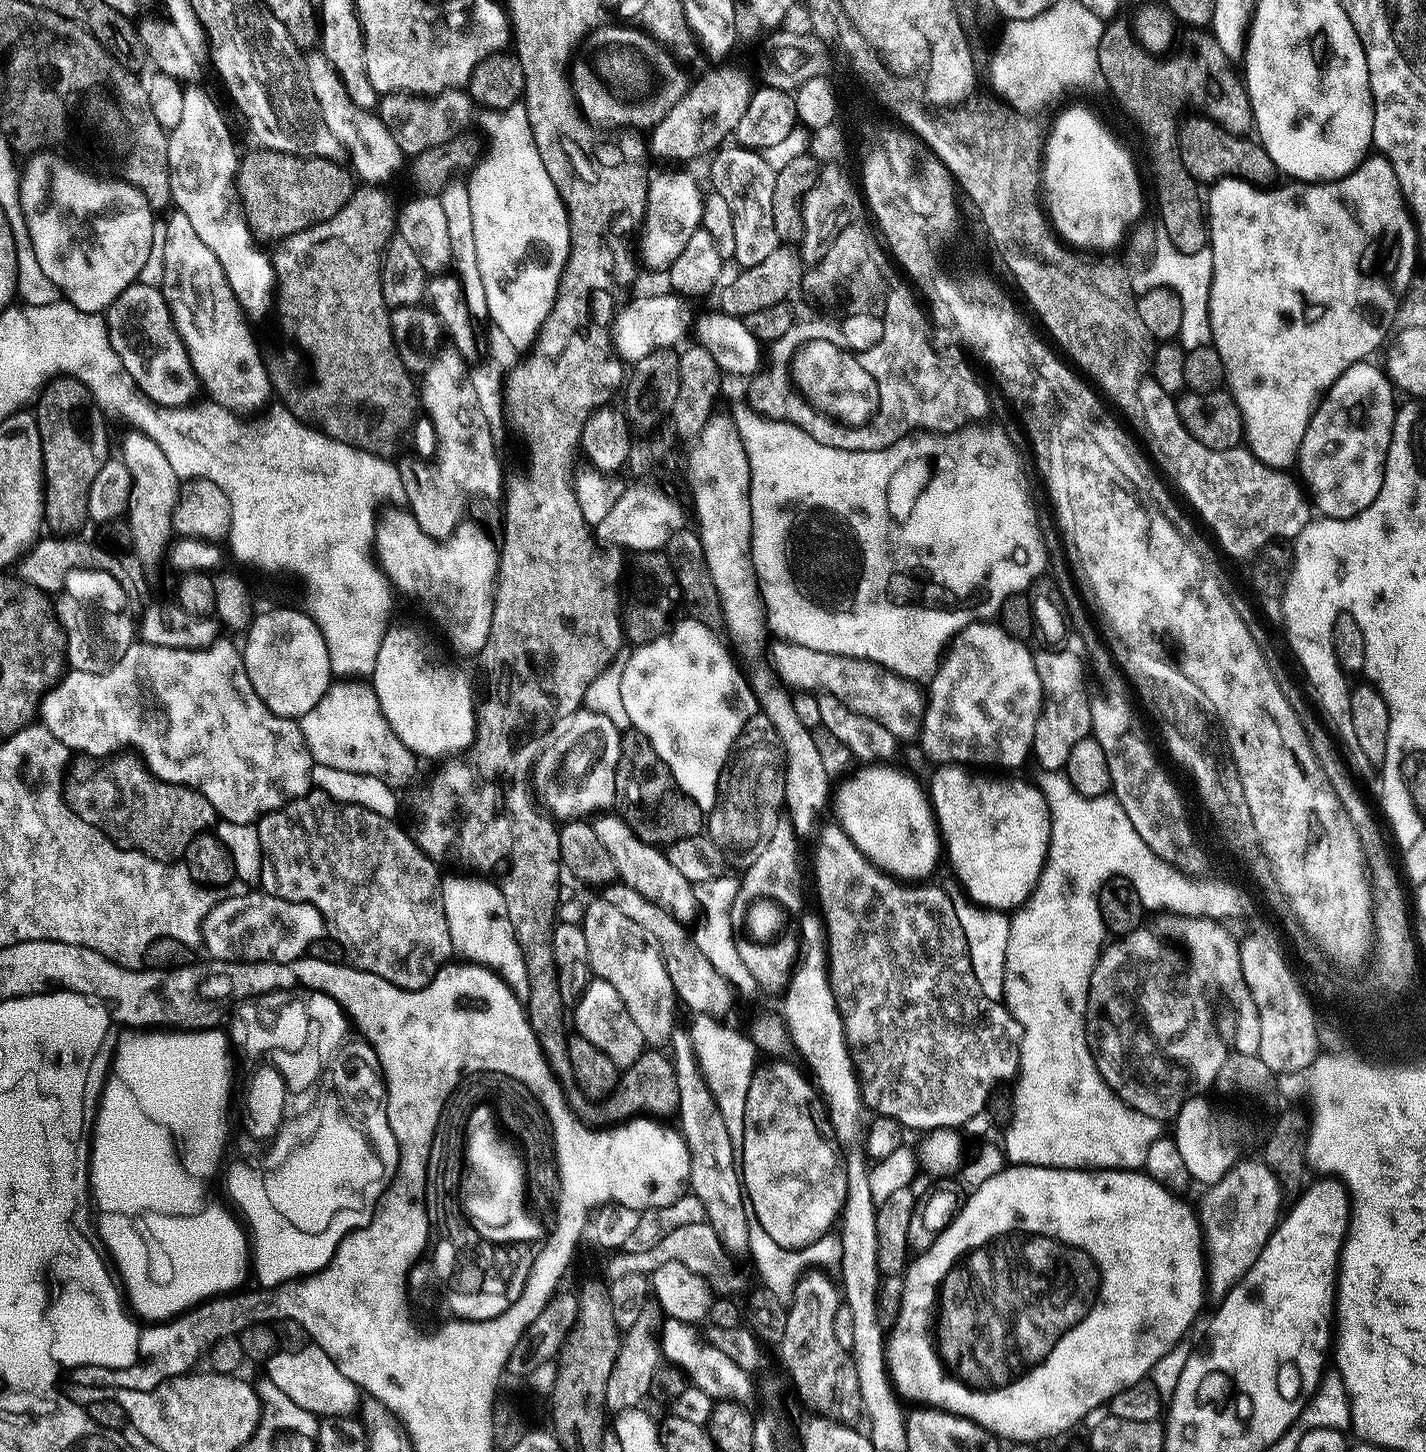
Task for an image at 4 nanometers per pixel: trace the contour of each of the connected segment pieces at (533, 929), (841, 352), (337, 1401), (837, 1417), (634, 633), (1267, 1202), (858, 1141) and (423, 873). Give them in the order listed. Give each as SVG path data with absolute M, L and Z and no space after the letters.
M508 892L510 922L514 926L518 946L525 956L526 972L529 975L529 996L526 1001L528 1023L534 1030L541 1050L544 1051L546 1062L552 1067L557 1082L560 1083L568 1106L580 1120L592 1126L615 1126L627 1122L635 1117L664 1118L677 1111L679 1106L678 1082L675 1080L675 1066L673 1061L663 1056L660 1050L645 1050L641 1056L622 1072L622 1086L617 1087L611 1096L603 1102L593 1102L576 1086L574 1076L568 1076L570 1054L564 1056L568 1049L569 1033L560 1036L560 1027L566 1024L564 1017L565 993L556 996L558 970L554 962L554 950L548 952L548 945L552 943L552 933L548 931L548 920L557 923L558 910L552 906L552 896L520 896L520 892Z
M805 339L804 344L793 354L791 383L795 391L800 391L808 399L807 403L825 417L844 426L867 425L879 408L876 377L856 361L859 359L851 351L836 344L831 344L828 340Z
M305 1346L295 1350L277 1351L275 1356L268 1357L266 1367L268 1367L267 1379L272 1380L274 1386L278 1386L278 1390L282 1390L282 1394L286 1394L286 1398L290 1398L295 1404L304 1407L306 1411L315 1413L320 1418L352 1416L357 1411L358 1389L356 1385L350 1382L350 1378L346 1378L346 1374L342 1374L342 1370L338 1370L336 1363L321 1348Z
M834 1283L830 1288L828 1285L824 1284L824 1288L799 1288L800 1300L790 1301L796 1305L796 1312L788 1308L788 1315L792 1318L792 1324L786 1322L788 1340L781 1338L778 1348L801 1402L812 1414L840 1426L856 1426L865 1411L856 1362L852 1359L851 1351L840 1345L834 1334L832 1308L839 1310L842 1296L839 1291L832 1296L838 1290L837 1285Z
M653 550L651 552L636 552L633 555L632 565L626 568L626 580L628 576L628 585L622 588L622 603L620 605L620 618L624 635L629 641L633 640L633 645L648 644L652 640L669 631L670 623L668 619L672 616L676 604L681 603L680 587L676 585L676 575L672 569L672 563L669 562L667 555L663 551Z
M1259 1159L1243 1160L1235 1163L1217 1184L1211 1185L1198 1203L1206 1253L1206 1292L1216 1302L1223 1300L1250 1266L1254 1266L1282 1216L1280 1181Z
M808 924L808 940L804 942L806 958L802 964L802 974L785 989L784 1010L782 1017L792 1039L795 1051L801 1052L808 1059L810 1067L815 1068L819 1091L827 1100L826 1111L832 1123L833 1137L844 1156L844 1167L847 1176L864 1176L868 1173L868 1158L864 1151L867 1137L866 1120L862 1118L864 1111L863 1096L860 1094L860 1083L848 1053L847 1040L844 1037L844 1024L840 1011L836 1008L832 987L824 980L822 972L822 952L820 940L816 936L814 924Z
M309 790L304 796L299 796L296 800L285 804L283 808L275 808L273 812L261 816L255 827L260 835L263 859L269 869L272 867L272 880L276 883L275 894L283 899L314 906L324 920L325 933L342 944L345 955L349 952L412 952L412 976L431 976L434 979L438 970L449 963L454 956L450 929L446 922L446 912L443 909L443 898L440 893L442 872L436 869L439 868L437 861L431 860L423 853L412 840L411 835L405 829L403 832L395 824L396 822L395 819L379 816L362 806L341 804L322 791Z

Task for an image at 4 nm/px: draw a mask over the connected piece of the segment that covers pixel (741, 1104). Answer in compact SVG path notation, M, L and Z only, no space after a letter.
M697 1015L693 1019L692 1028L690 1027L690 1035L697 1065L704 1075L706 1086L709 1087L714 1102L722 1112L730 1136L736 1136L736 1126L743 1126L746 1118L746 1090L750 1090L752 1081L752 1075L748 1073L748 1064L757 1067L758 1051L755 1045L748 1048L748 1044L744 1044L744 1038L740 1040L744 1032L732 1036L732 1027L728 1032L724 1032L727 1023L722 1022L720 1027L716 1028L719 1022L720 1020L715 1016L703 1020Z

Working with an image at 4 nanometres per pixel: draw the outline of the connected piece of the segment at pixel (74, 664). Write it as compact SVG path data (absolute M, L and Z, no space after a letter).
M69 594L55 597L56 619L64 627L64 637L68 640L67 667L73 672L98 674L113 668L133 644L132 624L127 615L118 612L93 610L87 603Z

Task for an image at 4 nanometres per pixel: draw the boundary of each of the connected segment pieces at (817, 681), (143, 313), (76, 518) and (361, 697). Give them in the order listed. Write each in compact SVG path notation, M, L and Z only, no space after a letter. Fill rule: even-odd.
M776 642L773 648L771 645L770 658L774 663L776 672L779 673L781 680L788 685L789 689L825 690L829 695L839 697L856 713L868 712L866 718L874 718L874 722L878 722L882 726L888 724L886 730L890 730L890 734L895 736L897 741L915 741L919 737L924 722L926 696L923 691L920 693L919 686L921 685L915 679L908 679L892 672L889 668L883 668L875 660L866 660L862 657L835 656L829 652L810 650L806 646L798 646L791 642Z
M137 282L122 290L122 294L118 294L118 298L106 309L106 323L110 346L114 346L118 358L122 358L122 364L148 399L165 406L183 406L195 397L192 395L195 394L196 388L198 392L196 372L188 357L184 339L172 320L172 312L164 301L164 293L159 287L151 288Z
M57 376L41 391L34 404L34 415L38 422L38 434L42 442L44 459L44 522L52 534L76 534L88 520L88 495L98 470L110 458L108 452L108 428L104 425L105 413L92 399L88 387L73 376Z
M356 678L337 679L330 684L326 694L322 694L314 710L299 717L298 723L317 764L335 770L368 773L384 780L393 790L400 790L416 772L417 757L399 740L384 717L371 683Z

